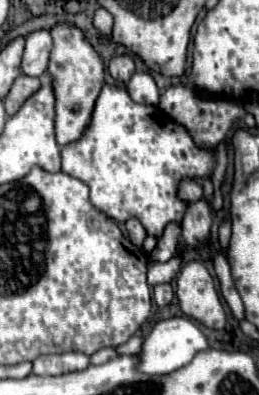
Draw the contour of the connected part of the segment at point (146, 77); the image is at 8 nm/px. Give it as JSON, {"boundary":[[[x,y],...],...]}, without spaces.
{"boundary":[[[135,72],[131,76],[131,80],[127,82],[127,92],[129,92],[131,100],[137,104],[149,104],[149,106],[159,104],[157,84],[151,78],[151,74],[147,74],[147,72]]]}

